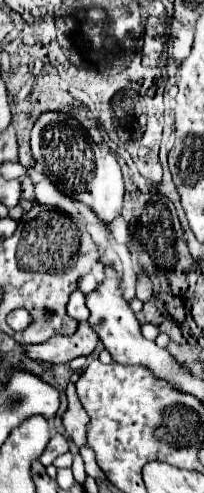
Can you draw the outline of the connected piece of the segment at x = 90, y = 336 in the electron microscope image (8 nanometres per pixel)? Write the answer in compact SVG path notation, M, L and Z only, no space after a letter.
M82 321L74 335L52 337L40 345L26 345L26 353L32 359L56 365L56 363L68 363L82 355L90 355L96 345L98 345L98 335L92 331L92 327L88 327L86 321Z

